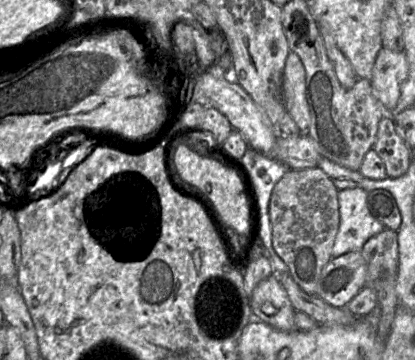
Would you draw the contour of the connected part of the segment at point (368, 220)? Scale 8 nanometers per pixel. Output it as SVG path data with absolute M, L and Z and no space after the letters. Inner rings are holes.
M332 179L338 189L339 228L331 251L332 258L361 251L365 242L385 229L369 212L367 194L357 183Z

